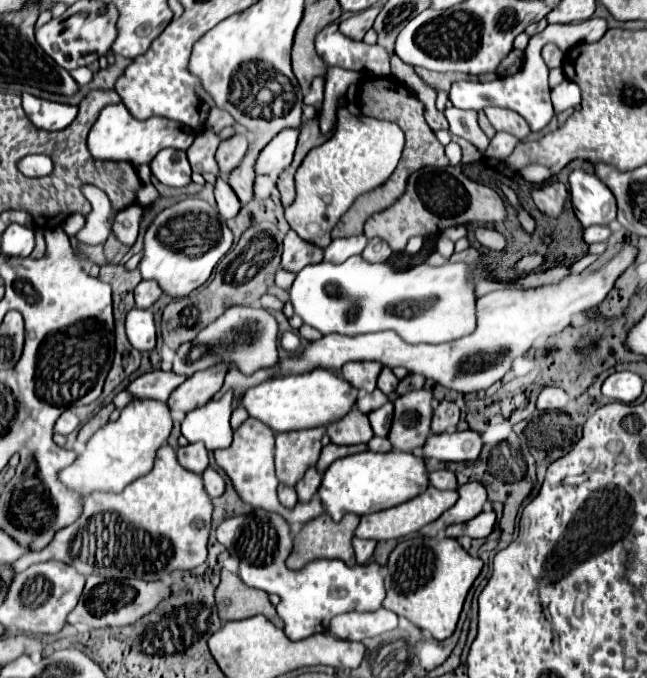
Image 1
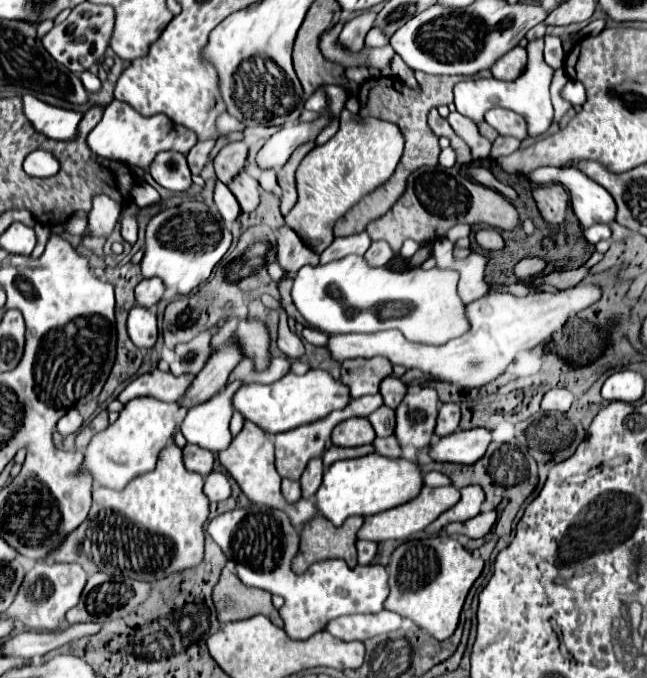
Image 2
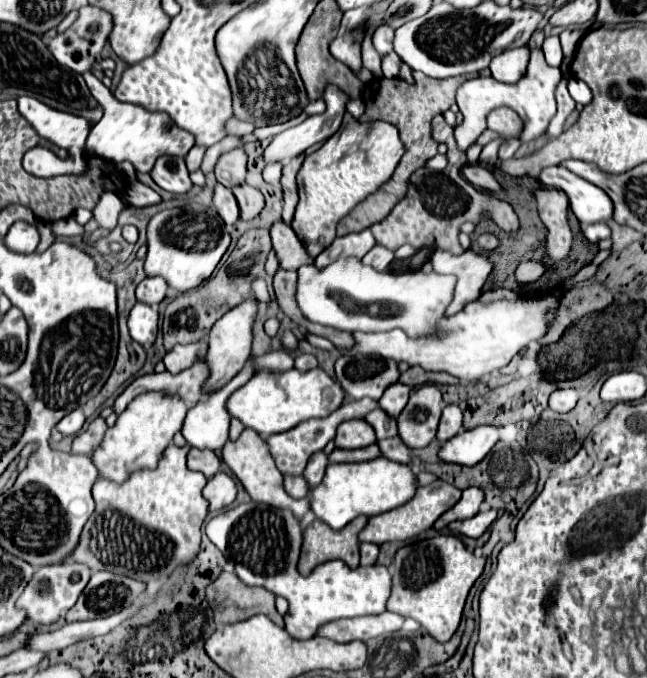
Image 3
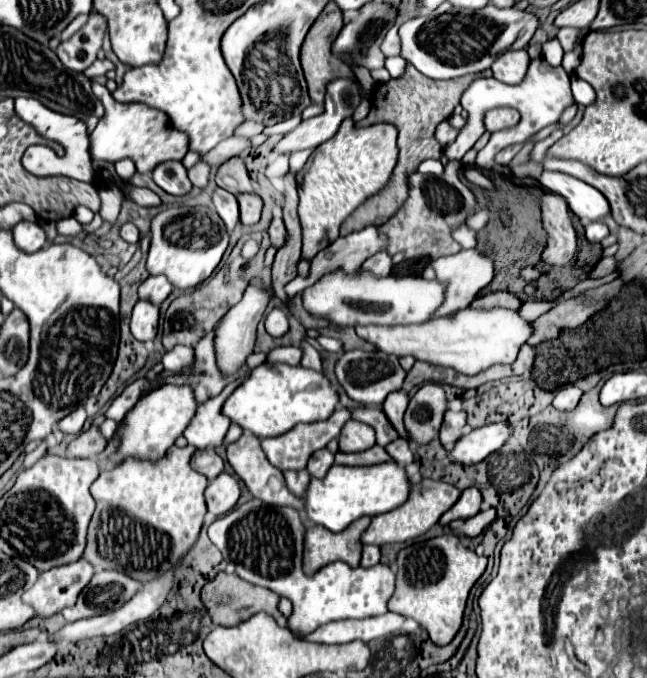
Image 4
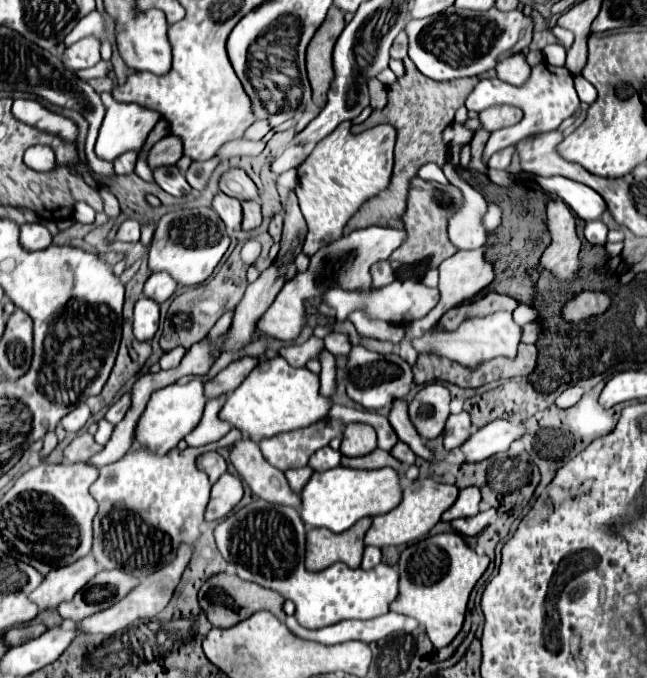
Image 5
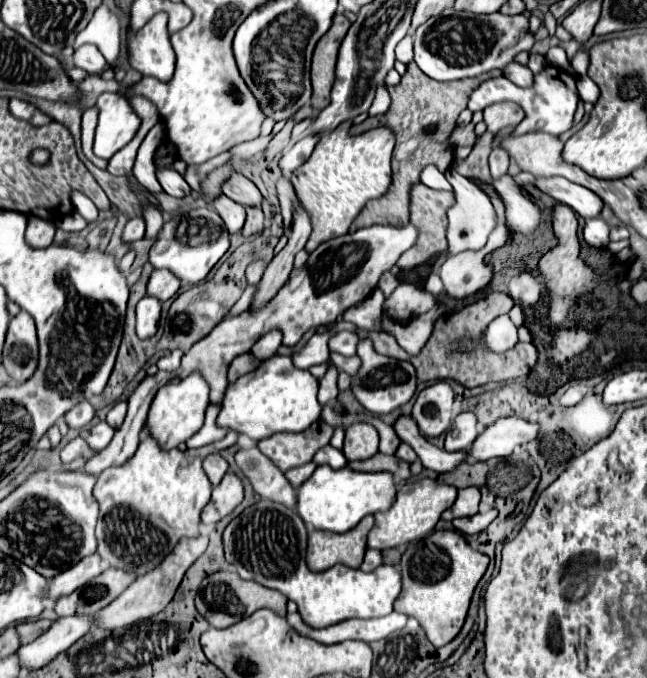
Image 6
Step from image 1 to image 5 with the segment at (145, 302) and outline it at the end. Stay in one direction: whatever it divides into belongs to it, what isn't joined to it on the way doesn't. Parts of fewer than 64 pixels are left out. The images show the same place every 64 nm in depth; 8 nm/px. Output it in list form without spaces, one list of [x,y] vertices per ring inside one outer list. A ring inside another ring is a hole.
[[[154,272],[144,284],[144,296],[162,304],[164,300],[168,300],[176,292],[176,286],[178,284],[176,284],[176,280],[170,278],[170,274]]]

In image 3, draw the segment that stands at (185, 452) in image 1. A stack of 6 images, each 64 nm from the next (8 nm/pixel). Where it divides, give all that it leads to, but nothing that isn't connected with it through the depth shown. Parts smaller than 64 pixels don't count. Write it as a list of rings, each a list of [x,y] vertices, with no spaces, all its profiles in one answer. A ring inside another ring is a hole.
[[[192,448],[188,454],[188,468],[206,474],[206,478],[212,478],[220,468],[220,458],[212,450]]]

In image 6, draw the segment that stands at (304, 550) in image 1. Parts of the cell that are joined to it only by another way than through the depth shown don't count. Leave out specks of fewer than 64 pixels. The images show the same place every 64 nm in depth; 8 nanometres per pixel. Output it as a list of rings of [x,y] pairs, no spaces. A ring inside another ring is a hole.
[[[366,516],[360,524],[344,534],[328,534],[328,532],[310,532],[308,536],[308,568],[314,572],[322,572],[336,564],[344,564],[348,568],[360,568],[364,552],[366,552],[366,536],[374,526],[374,516]]]

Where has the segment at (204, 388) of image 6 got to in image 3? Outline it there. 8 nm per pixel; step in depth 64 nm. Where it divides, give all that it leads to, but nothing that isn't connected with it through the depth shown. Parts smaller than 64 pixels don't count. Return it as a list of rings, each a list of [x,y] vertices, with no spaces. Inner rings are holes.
[[[148,392],[132,400],[132,406],[128,406],[128,410],[118,416],[112,428],[108,428],[104,442],[92,454],[100,476],[114,482],[124,482],[134,470],[156,468],[160,454],[170,446],[174,434],[182,430],[188,410],[188,404],[178,394]]]

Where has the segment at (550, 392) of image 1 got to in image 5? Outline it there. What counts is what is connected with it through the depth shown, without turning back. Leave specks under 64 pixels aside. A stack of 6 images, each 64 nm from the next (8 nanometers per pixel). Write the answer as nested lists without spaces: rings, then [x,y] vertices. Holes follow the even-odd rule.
[[[570,386],[568,390],[564,390],[564,392],[556,398],[556,406],[560,406],[560,408],[570,408],[570,406],[574,406],[582,396],[584,396],[584,388],[580,388],[580,386]]]

